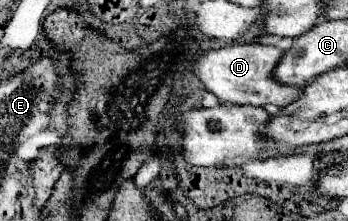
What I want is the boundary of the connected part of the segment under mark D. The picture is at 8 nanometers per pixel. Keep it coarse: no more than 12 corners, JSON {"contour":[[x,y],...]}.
{"contour":[[283,50],[199,52],[193,74],[221,104],[287,106],[301,90],[271,78]]}

